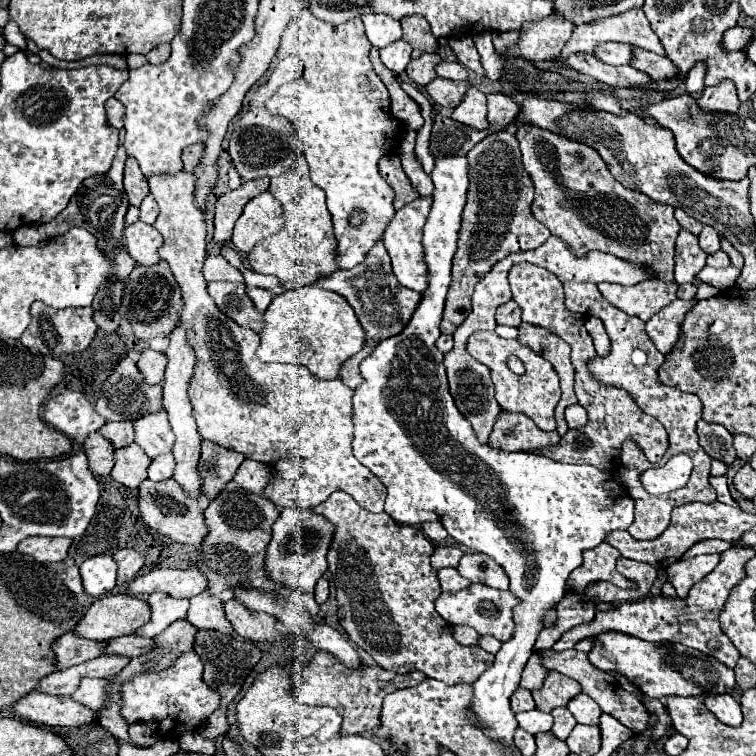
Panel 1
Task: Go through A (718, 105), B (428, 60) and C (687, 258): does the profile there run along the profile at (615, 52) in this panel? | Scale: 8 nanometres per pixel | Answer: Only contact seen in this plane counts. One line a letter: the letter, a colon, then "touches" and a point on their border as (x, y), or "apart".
A: apart
B: apart
C: apart

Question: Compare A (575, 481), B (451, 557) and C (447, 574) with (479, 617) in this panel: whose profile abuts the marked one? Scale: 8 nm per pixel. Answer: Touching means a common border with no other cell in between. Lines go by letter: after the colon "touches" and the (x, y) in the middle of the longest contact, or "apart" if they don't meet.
A: touches (513, 614)
B: apart
C: touches (458, 590)

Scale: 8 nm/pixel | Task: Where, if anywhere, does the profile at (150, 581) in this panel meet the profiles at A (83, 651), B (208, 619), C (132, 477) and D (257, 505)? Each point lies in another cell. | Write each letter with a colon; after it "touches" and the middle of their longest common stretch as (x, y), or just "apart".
A: apart
B: touches (197, 593)
C: apart
D: touches (203, 574)

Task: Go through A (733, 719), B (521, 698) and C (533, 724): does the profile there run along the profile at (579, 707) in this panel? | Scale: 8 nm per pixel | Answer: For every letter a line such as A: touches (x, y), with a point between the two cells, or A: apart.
A: apart
B: apart
C: apart

